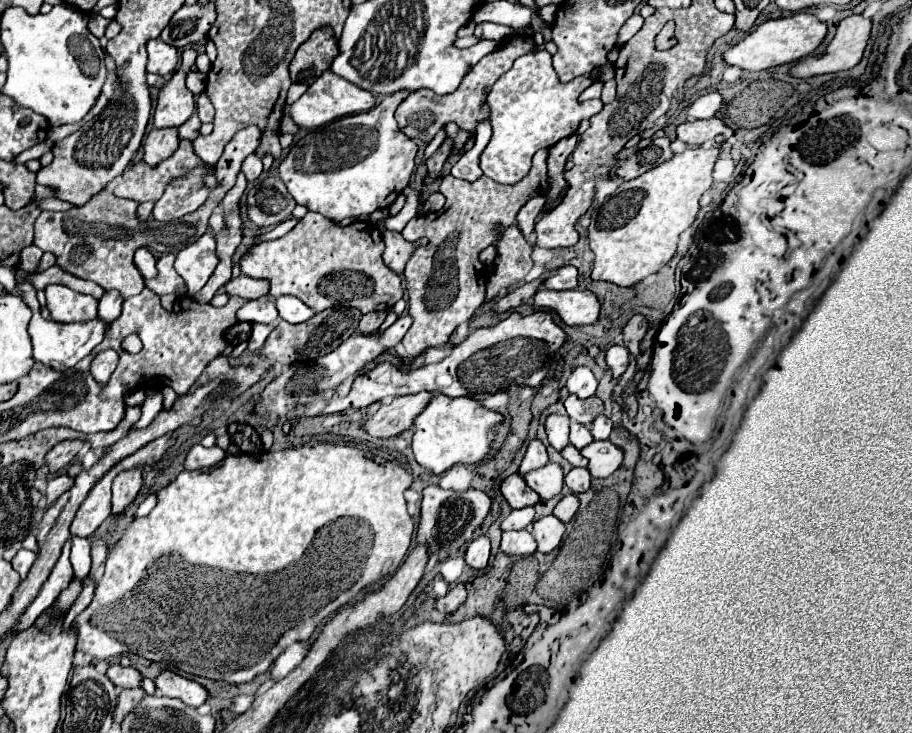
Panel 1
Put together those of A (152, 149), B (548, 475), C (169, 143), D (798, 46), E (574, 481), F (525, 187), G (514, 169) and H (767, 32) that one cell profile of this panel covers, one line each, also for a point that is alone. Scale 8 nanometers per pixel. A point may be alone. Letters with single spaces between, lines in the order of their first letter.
A C
B
D H
E
F
G

